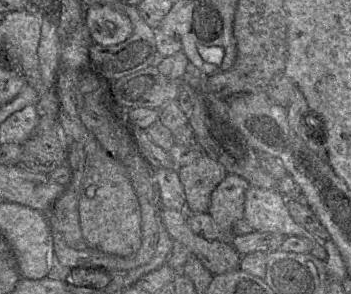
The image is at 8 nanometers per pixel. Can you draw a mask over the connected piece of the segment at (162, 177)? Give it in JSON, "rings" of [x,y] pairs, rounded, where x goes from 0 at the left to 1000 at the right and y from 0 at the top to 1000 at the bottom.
{"rings":[[[450,571],[436,595],[456,646],[459,711],[504,714],[527,738],[544,728],[507,582]]]}

